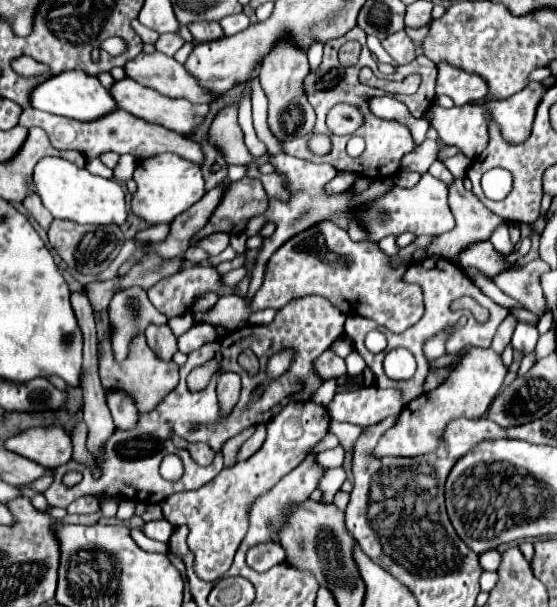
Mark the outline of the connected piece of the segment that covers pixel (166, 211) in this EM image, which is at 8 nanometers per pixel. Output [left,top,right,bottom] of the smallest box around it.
[131,153,205,224]

